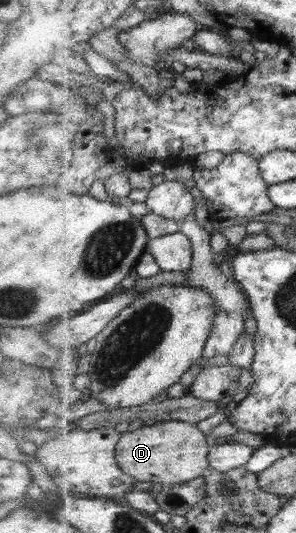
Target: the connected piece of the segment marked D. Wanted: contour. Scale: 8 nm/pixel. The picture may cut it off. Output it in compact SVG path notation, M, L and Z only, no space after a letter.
M174 420L155 422L122 434L117 445L117 461L120 469L137 481L173 486L205 475L211 467L211 446L210 437L202 433L197 424Z

